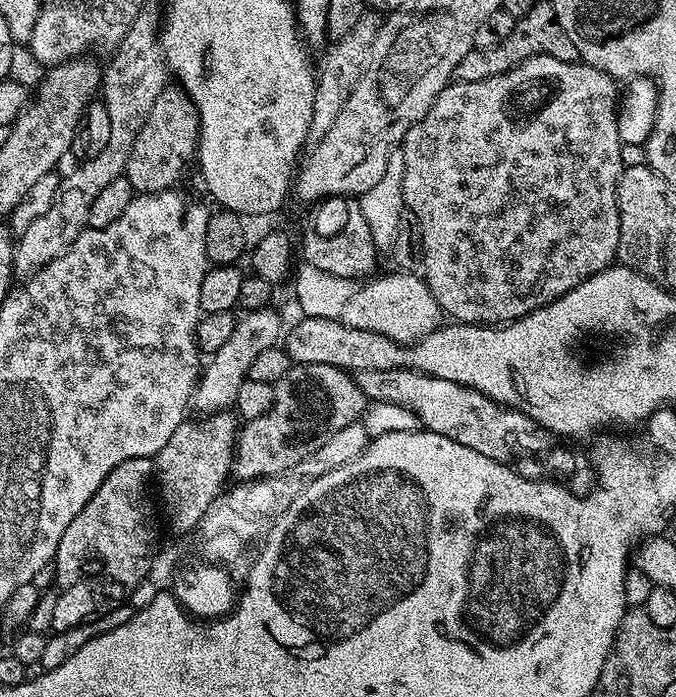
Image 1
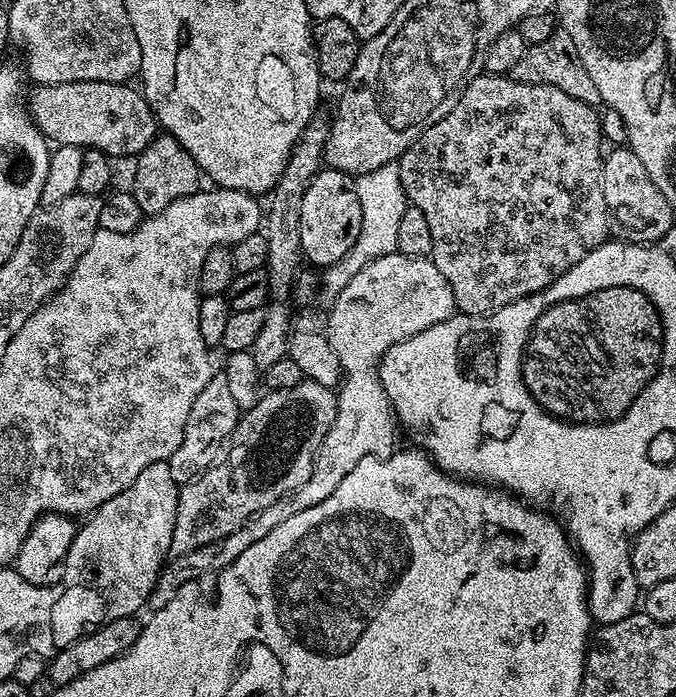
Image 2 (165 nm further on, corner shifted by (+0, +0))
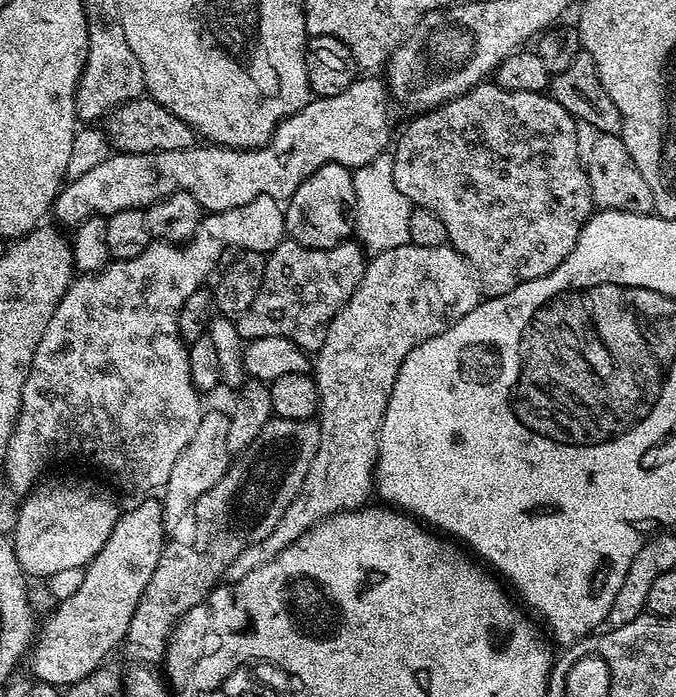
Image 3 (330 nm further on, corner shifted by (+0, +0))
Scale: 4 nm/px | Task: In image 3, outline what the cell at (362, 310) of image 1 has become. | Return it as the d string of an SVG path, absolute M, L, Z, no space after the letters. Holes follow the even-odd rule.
M409 242L394 250L377 252L365 263L362 282L330 322L326 330L326 342L322 342L320 351L314 356L314 379L320 392L318 454L314 454L314 462L310 462L302 490L298 490L294 502L286 506L278 526L274 526L274 530L270 530L262 542L246 546L246 550L242 550L242 554L238 554L238 558L226 566L223 583L233 584L246 578L250 570L258 570L258 566L266 566L266 562L278 558L286 546L290 546L318 522L333 516L335 512L347 512L363 505L367 501L364 499L373 495L382 418L386 414L388 394L398 378L398 370L406 354L410 354L410 350L417 348L423 340L442 334L451 324L470 314L470 310L474 310L481 299L476 275L451 246L431 248Z

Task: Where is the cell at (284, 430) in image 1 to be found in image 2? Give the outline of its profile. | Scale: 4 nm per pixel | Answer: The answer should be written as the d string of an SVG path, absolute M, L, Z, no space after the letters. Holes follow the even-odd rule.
M302 379L298 386L292 386L290 390L265 391L260 401L241 415L222 459L179 489L171 555L184 556L207 544L225 540L247 520L274 506L274 502L291 496L298 486L302 486L302 482L306 482L306 478L310 478L312 463L322 446L322 438L326 438L335 417L336 392L326 386L318 386L318 382L313 380Z

